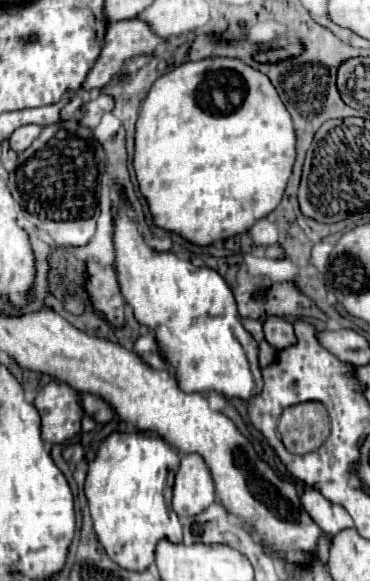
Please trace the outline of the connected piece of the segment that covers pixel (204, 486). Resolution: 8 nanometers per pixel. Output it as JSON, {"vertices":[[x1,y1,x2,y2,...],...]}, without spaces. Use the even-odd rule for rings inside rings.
{"vertices":[[196,453,182,455,174,483,172,507,178,517,192,517,214,503,214,483,204,459]]}

